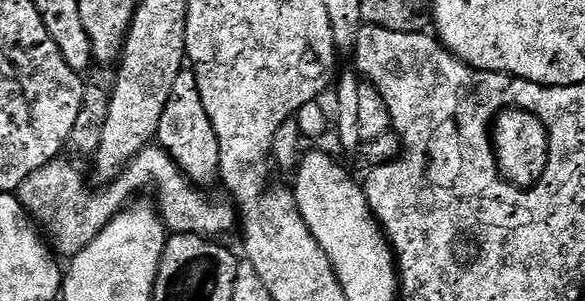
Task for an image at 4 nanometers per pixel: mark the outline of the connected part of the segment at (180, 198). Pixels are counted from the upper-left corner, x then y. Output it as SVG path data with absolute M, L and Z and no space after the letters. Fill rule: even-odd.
M157 144L147 145L130 160L119 177L109 185L98 188L91 187L88 181L86 186L81 171L72 162L62 160L50 161L40 167L40 171L28 175L28 179L24 179L16 191L19 203L36 222L59 258L71 259L84 251L98 233L131 204L130 196L145 189L154 189L154 197L158 200L156 212L171 234L197 233L199 237L218 239L233 225L235 228L235 206L205 197L202 194L205 192L188 180L165 149Z

